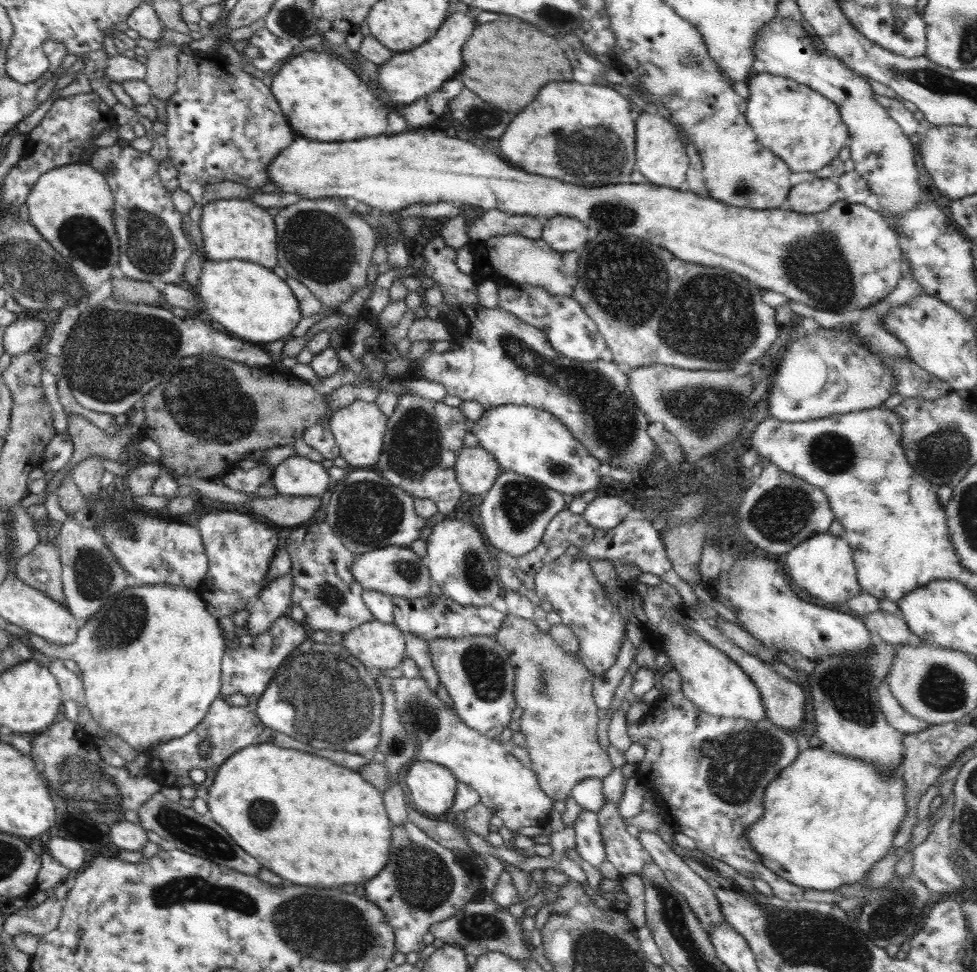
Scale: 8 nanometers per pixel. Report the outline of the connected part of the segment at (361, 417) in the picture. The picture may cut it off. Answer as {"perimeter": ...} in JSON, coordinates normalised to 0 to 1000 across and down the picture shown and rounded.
{"perimeter":[[[369,410],[360,413],[356,418],[343,422],[337,429],[338,443],[341,453],[347,462],[347,469],[357,478],[357,483],[366,479],[383,479],[390,469],[393,449],[398,430],[387,421],[384,414],[375,414]]]}

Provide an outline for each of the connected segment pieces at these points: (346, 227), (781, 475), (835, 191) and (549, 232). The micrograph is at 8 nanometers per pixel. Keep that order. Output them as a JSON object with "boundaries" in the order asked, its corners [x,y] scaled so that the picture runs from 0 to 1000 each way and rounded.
{"boundaries":[[[[310,204],[287,214],[279,225],[285,273],[309,290],[332,316],[346,318],[350,311],[377,291],[375,283],[385,253],[385,239],[362,215],[354,212],[352,205]]],[[[781,476],[780,488],[762,506],[762,514],[755,524],[757,547],[764,556],[772,558],[779,569],[794,572],[805,570],[818,558],[837,548],[847,548],[854,528],[845,508],[836,500],[798,484],[792,477]]],[[[833,183],[831,187],[819,187],[809,194],[809,214],[819,220],[843,218],[852,210],[864,204],[857,186]]],[[[577,221],[559,224],[554,246],[571,259],[585,259],[602,248],[601,234],[589,224]]]]}

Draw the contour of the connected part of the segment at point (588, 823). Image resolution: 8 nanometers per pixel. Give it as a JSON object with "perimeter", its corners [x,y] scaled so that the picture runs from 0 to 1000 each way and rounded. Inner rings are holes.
{"perimeter":[[[595,832],[592,844],[586,848],[589,854],[589,873],[596,884],[608,893],[614,893],[619,881],[619,871],[613,857],[613,837]]]}

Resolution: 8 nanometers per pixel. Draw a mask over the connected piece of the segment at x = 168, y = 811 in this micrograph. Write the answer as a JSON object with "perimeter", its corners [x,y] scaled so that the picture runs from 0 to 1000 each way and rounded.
{"perimeter":[[[164,815],[157,817],[156,821],[147,825],[139,836],[144,851],[148,855],[163,858],[175,872],[200,879],[250,899],[258,900],[266,895],[266,889],[256,879],[252,879],[233,856],[221,848],[214,838],[205,838],[197,830],[188,830],[183,825],[174,824]]]}

